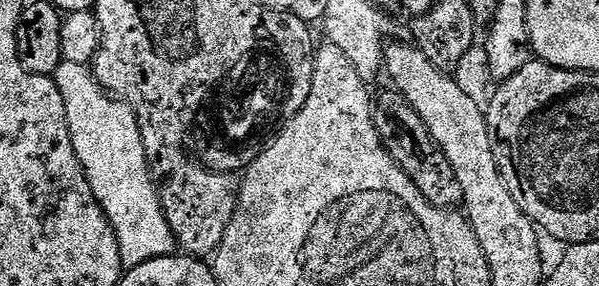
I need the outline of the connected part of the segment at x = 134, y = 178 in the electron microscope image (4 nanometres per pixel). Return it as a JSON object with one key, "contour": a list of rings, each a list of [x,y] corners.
{"contour":[[[66,63],[69,82],[65,90],[58,90],[64,102],[65,119],[73,124],[74,147],[117,234],[122,267],[136,268],[143,262],[172,255],[177,248],[174,234],[159,207],[158,191],[149,176],[133,110],[110,98],[83,66]]]}

